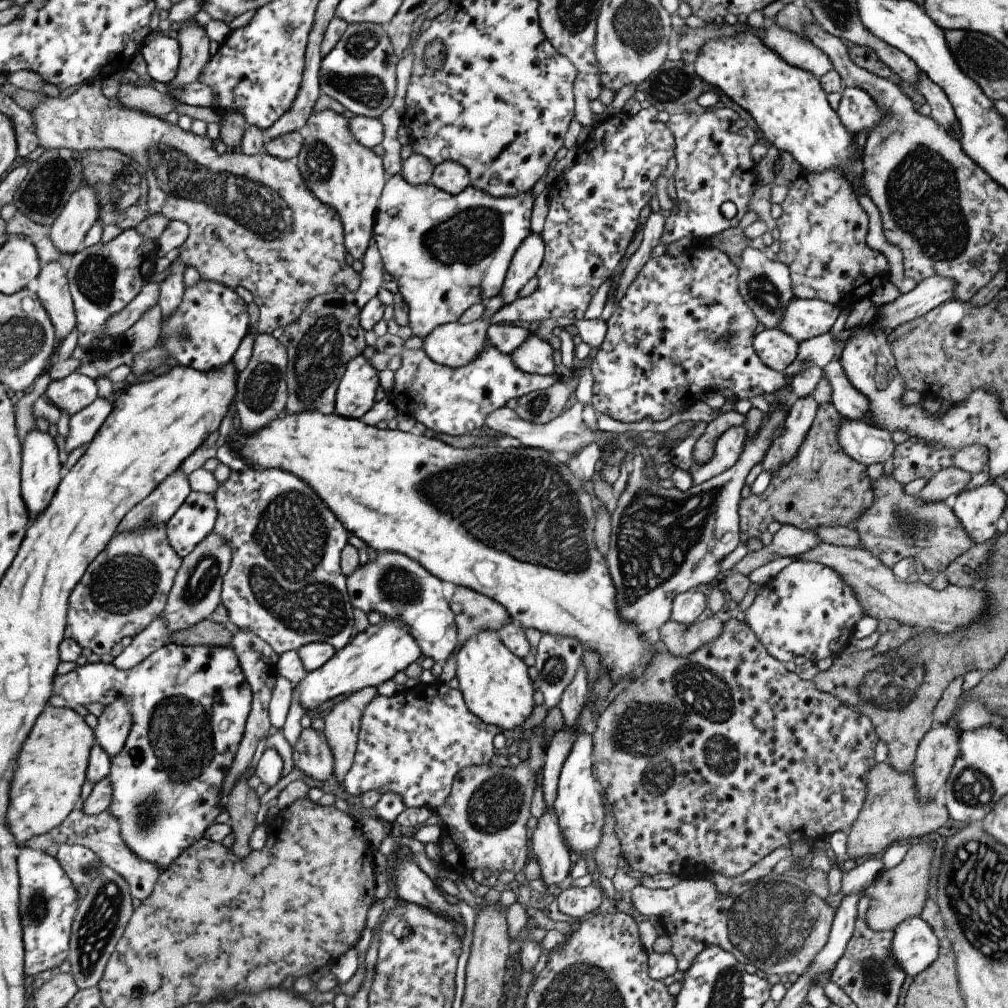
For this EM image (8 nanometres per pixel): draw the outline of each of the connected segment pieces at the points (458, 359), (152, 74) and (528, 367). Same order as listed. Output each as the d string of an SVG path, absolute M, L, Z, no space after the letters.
M497 294L488 298L487 304L483 310L483 314L467 324L447 323L443 326L437 326L433 332L429 332L423 339L421 350L432 360L435 364L446 366L447 368L461 368L465 364L469 364L471 360L475 360L479 356L479 352L483 350L486 343L486 330L490 325L489 320L493 312L497 312L499 307L503 306L501 302L501 294Z
M149 32L140 48L145 62L145 80L169 84L175 78L180 52L177 39L163 32Z
M531 328L527 340L519 344L517 350L509 354L509 358L521 372L547 376L559 370L553 363L553 350L554 348L551 348L547 341L540 339Z

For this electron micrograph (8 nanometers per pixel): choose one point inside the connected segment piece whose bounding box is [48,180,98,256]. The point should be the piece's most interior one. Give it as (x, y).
(67, 231)

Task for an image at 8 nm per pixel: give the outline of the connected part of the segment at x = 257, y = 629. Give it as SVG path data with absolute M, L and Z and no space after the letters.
M221 444L215 456L230 470L227 480L211 492L217 510L211 534L221 536L231 548L229 568L222 575L220 590L220 603L227 611L230 627L253 632L278 655L313 642L331 644L335 651L343 648L353 630L351 600L339 564L349 533L317 493L297 476L281 469L249 468L234 456L227 444Z

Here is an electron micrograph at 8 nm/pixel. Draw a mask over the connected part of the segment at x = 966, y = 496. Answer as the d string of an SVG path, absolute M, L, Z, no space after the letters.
M987 482L955 494L951 510L974 544L990 540L997 531L995 522L1006 507L1006 496L997 482Z

